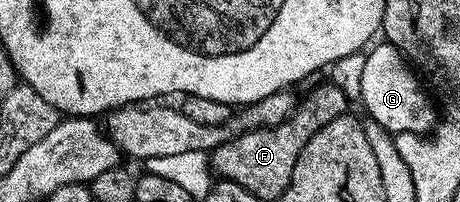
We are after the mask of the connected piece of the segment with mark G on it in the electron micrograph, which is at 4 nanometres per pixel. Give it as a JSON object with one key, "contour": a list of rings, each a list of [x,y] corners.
{"contour":[[[379,43],[366,53],[368,56],[364,58],[363,69],[359,72],[359,96],[363,99],[364,110],[371,115],[368,117],[381,125],[386,132],[430,133],[437,124],[437,108],[432,97],[425,91],[420,77],[413,71],[407,57],[394,44]]]}

